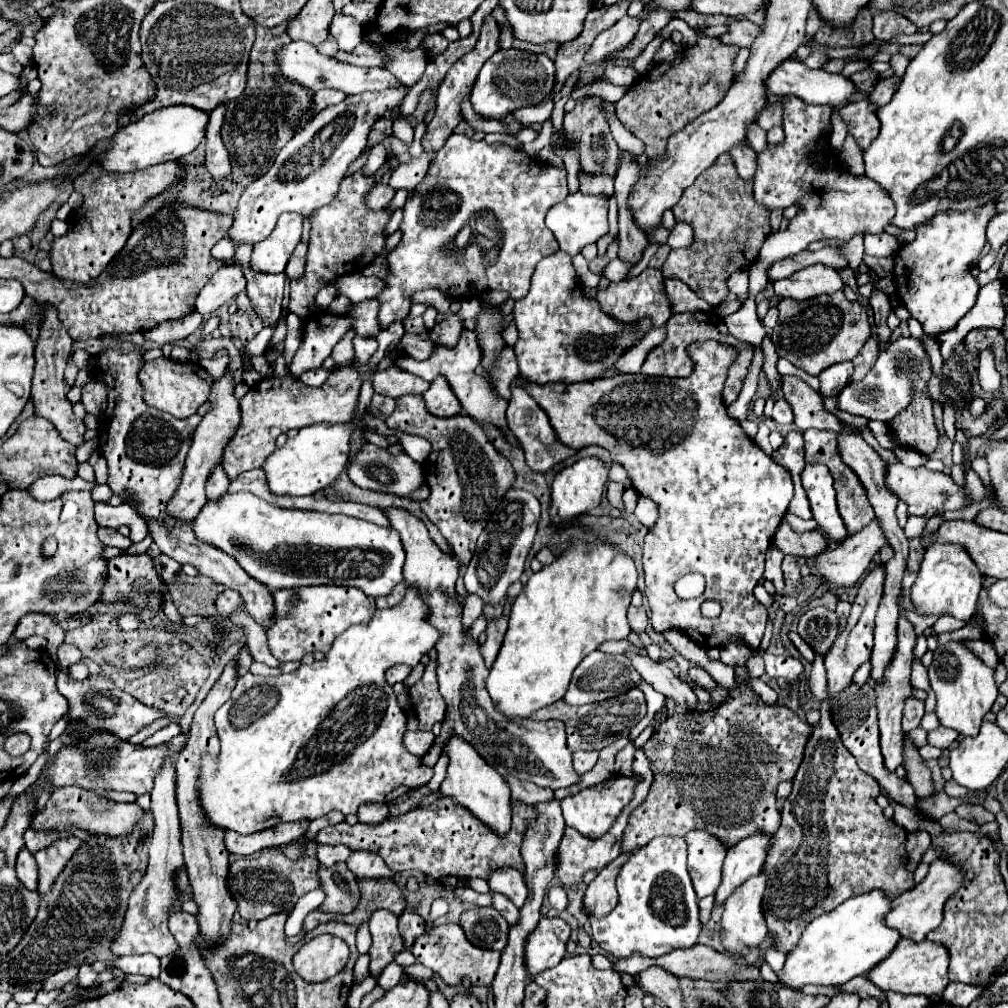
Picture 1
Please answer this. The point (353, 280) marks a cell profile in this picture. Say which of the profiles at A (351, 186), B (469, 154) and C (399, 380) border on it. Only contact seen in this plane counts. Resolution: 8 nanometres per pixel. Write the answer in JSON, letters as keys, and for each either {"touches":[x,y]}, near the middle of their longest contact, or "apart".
{"A":{"touches":[345,274]},"B":{"touches":[383,291]},"C":"apart"}

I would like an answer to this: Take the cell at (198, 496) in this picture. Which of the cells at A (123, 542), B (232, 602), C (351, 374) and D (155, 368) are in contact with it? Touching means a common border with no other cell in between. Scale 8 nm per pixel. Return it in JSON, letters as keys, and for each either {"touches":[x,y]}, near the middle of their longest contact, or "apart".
{"A":"apart","B":"apart","C":{"touches":[235,432]},"D":{"touches":[210,389]}}

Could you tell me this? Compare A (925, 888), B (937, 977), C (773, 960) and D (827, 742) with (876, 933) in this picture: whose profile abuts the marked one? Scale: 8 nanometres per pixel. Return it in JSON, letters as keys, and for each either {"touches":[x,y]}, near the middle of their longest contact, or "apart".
{"A":{"touches":[890,925]},"B":{"touches":[885,958]},"C":{"touches":[783,964]},"D":{"touches":[835,908]}}

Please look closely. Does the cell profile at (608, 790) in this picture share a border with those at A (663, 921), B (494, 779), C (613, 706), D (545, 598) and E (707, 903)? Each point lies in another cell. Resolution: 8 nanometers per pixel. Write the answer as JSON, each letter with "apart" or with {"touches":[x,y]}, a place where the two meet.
{"A":"apart","B":"apart","C":"apart","D":"apart","E":"apart"}

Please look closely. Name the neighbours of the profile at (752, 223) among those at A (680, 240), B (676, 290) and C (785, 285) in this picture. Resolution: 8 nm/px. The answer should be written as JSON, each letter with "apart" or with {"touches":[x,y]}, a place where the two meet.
{"A":{"touches":[693,234]},"B":{"touches":[691,289]},"C":"apart"}

